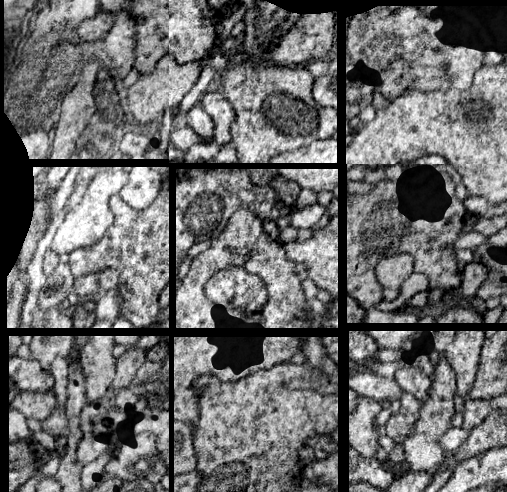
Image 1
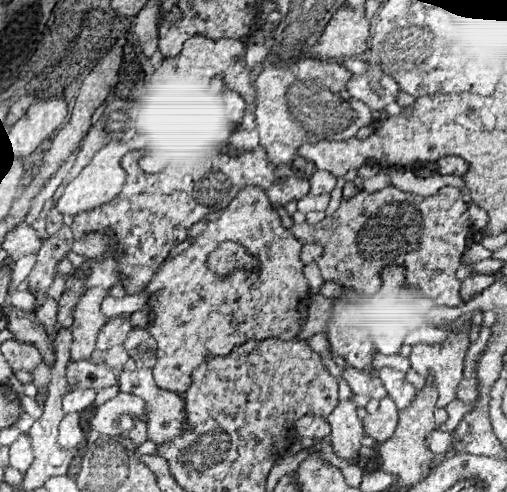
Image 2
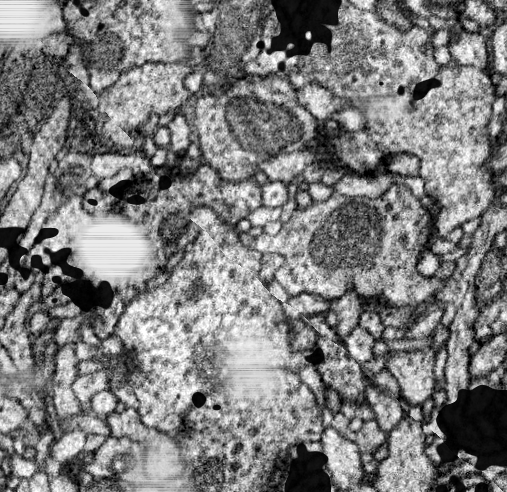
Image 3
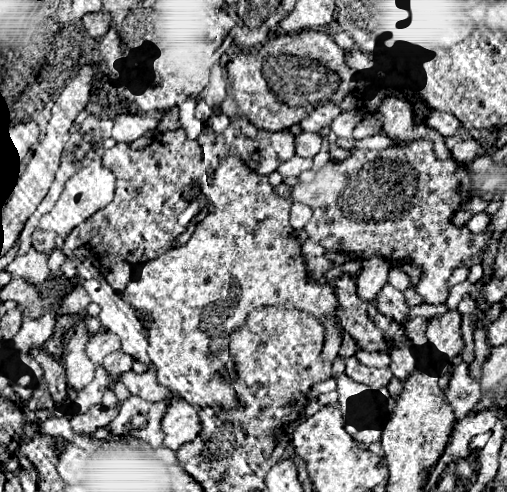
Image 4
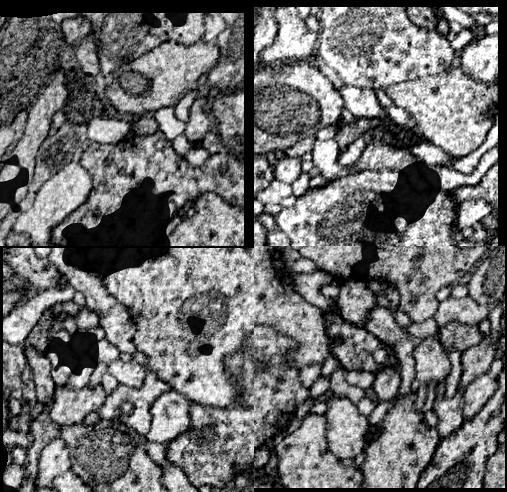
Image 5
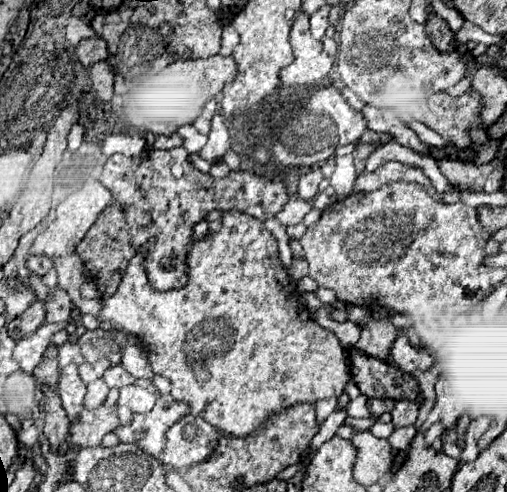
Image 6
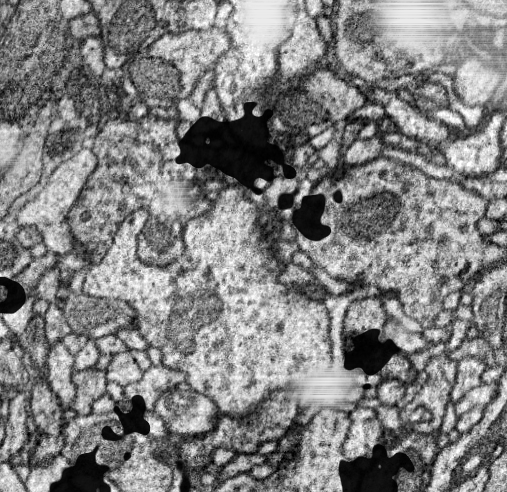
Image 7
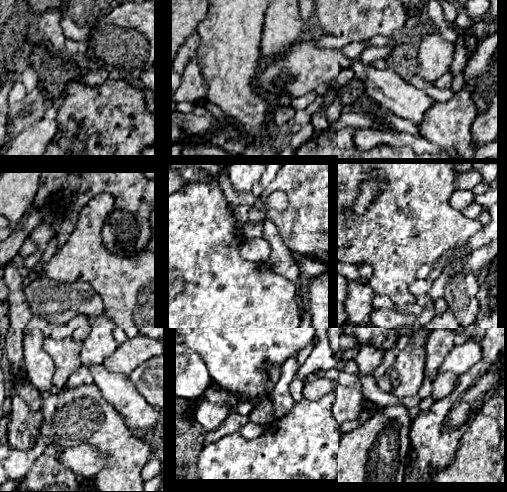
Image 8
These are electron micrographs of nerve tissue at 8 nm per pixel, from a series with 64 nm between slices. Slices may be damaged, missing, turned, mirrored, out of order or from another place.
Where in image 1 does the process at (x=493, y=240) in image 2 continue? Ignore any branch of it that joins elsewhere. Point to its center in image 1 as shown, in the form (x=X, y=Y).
(x=488, y=228)

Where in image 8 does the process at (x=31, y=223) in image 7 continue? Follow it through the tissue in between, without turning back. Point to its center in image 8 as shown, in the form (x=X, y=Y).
(x=11, y=194)

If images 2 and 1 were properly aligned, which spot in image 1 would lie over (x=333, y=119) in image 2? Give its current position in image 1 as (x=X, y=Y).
(x=307, y=125)

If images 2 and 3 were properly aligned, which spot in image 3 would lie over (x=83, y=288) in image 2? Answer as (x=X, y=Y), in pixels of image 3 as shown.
(x=59, y=340)

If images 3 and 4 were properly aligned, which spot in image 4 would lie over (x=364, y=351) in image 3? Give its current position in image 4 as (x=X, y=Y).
(x=390, y=307)

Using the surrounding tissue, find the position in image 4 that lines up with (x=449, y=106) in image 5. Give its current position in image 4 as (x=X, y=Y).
(x=469, y=74)

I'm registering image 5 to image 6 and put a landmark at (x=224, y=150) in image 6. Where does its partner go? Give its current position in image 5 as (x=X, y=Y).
(x=206, y=136)

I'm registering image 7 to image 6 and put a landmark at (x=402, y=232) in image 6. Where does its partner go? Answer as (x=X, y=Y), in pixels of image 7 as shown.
(x=392, y=209)

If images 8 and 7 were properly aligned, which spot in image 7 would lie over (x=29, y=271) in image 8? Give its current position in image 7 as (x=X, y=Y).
(x=66, y=285)

